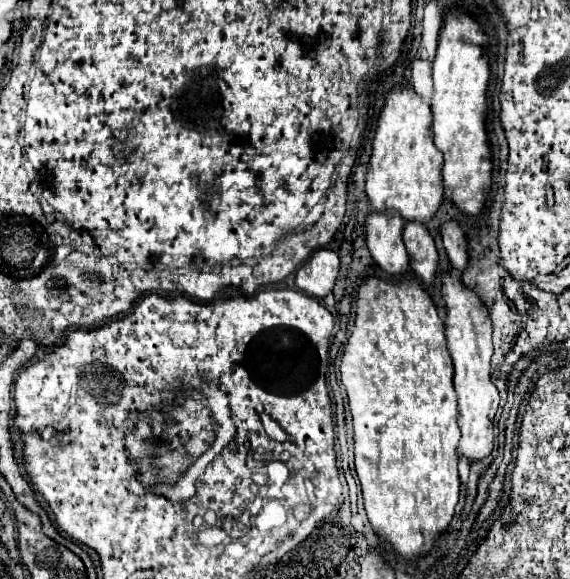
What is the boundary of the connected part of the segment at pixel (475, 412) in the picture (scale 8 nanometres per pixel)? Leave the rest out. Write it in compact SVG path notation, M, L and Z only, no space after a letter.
M445 276L443 278L443 300L447 302L447 348L455 366L455 392L457 392L457 408L459 408L459 428L461 440L457 446L457 456L465 458L469 464L485 460L493 452L495 444L495 412L499 406L499 392L491 382L489 360L493 354L491 344L491 320L487 316L487 308L477 298L475 292L467 290L459 278Z

